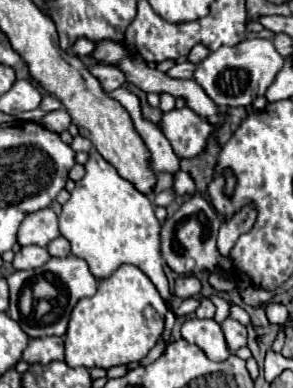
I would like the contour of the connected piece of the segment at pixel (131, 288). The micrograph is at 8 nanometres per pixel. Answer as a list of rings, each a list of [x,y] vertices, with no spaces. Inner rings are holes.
[[[131,264],[117,268],[107,280],[99,282],[97,294],[83,298],[71,312],[65,334],[65,362],[71,368],[113,368],[139,362],[157,344],[165,326],[165,300],[153,282]]]

